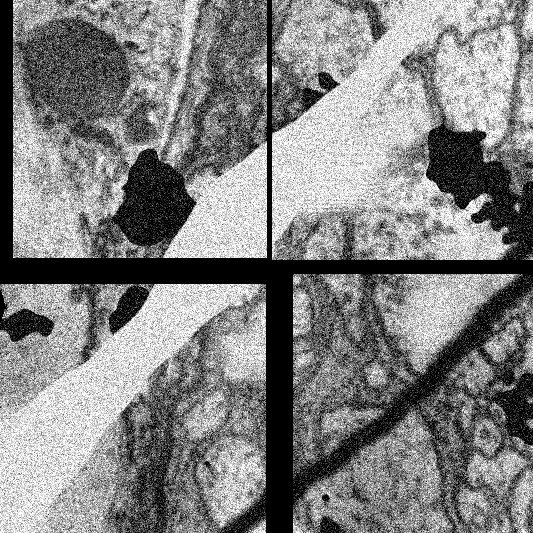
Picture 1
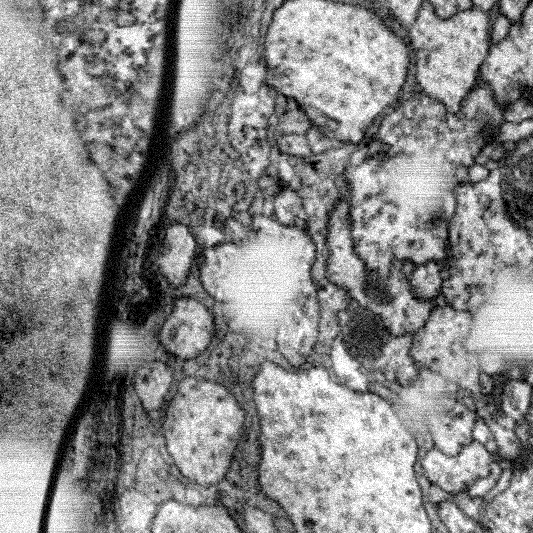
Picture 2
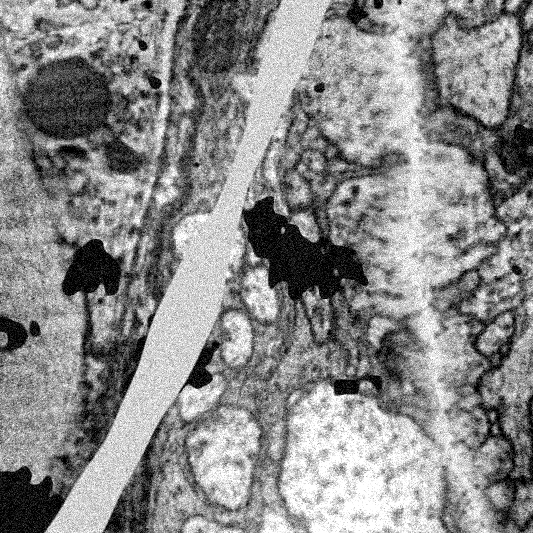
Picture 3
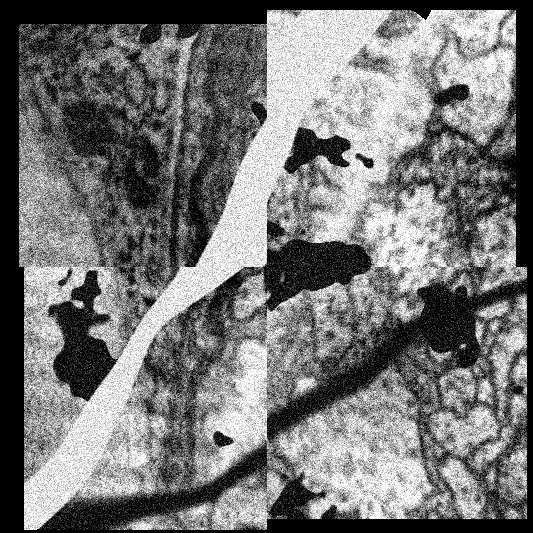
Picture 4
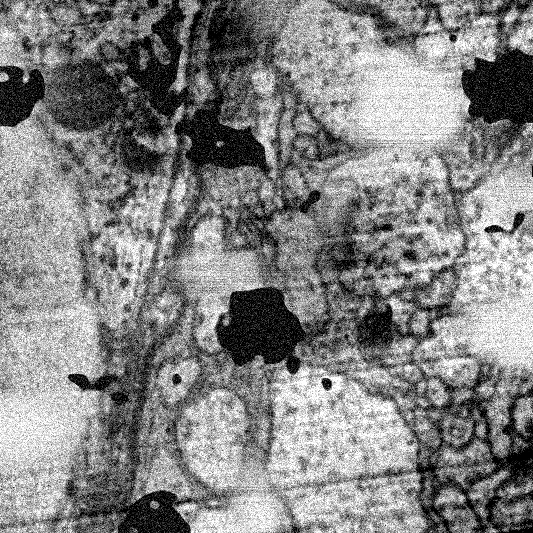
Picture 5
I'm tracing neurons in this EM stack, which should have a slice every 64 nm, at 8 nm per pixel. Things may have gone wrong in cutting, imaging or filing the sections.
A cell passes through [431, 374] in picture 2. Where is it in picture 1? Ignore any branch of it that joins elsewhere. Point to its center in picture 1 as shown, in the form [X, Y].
[461, 402]

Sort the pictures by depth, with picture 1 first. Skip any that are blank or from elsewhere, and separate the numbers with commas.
1, 3, 5, 4, 2

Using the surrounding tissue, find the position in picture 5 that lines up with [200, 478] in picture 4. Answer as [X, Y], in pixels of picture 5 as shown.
[148, 428]

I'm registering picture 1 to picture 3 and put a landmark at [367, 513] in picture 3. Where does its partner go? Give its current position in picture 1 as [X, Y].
[372, 498]

